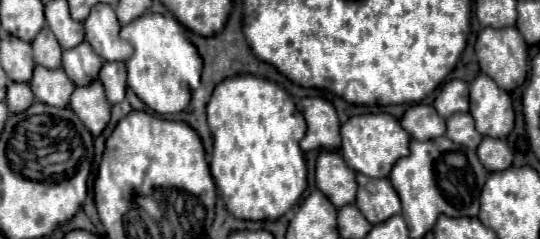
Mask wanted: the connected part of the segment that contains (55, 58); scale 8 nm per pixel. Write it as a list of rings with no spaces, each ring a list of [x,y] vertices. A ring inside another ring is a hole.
[[[44,28],[32,42],[34,50],[34,62],[44,68],[62,68],[62,48],[56,40],[56,36]]]

